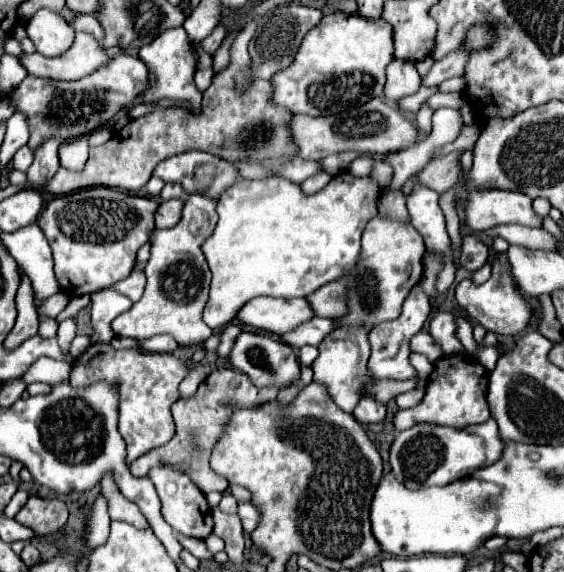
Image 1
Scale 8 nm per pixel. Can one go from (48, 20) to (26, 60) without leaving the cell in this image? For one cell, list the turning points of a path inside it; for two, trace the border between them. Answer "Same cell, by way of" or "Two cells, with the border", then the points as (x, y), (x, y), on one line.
Two cells, with the border (37, 52), (41, 55), (44, 55), (45, 57), (53, 58), (56, 56), (61, 56), (73, 44), (74, 34), (76, 32)

